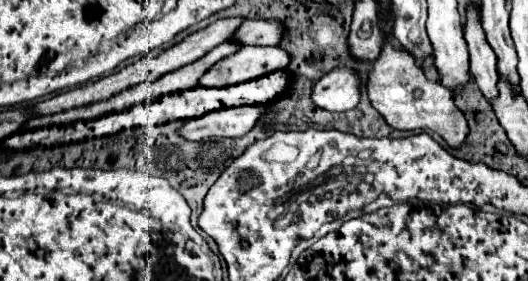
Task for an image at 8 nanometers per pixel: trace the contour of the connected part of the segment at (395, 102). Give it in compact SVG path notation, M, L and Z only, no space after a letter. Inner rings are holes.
M390 40L384 42L382 54L374 62L372 72L368 76L368 96L370 96L372 106L396 130L438 132L452 148L458 148L468 134L466 118L456 108L456 104L452 100L452 92L448 88L444 88L436 78L434 80L426 78L424 70L416 64L416 60L410 54L396 50L390 44ZM416 90L420 90L422 94L414 96Z

